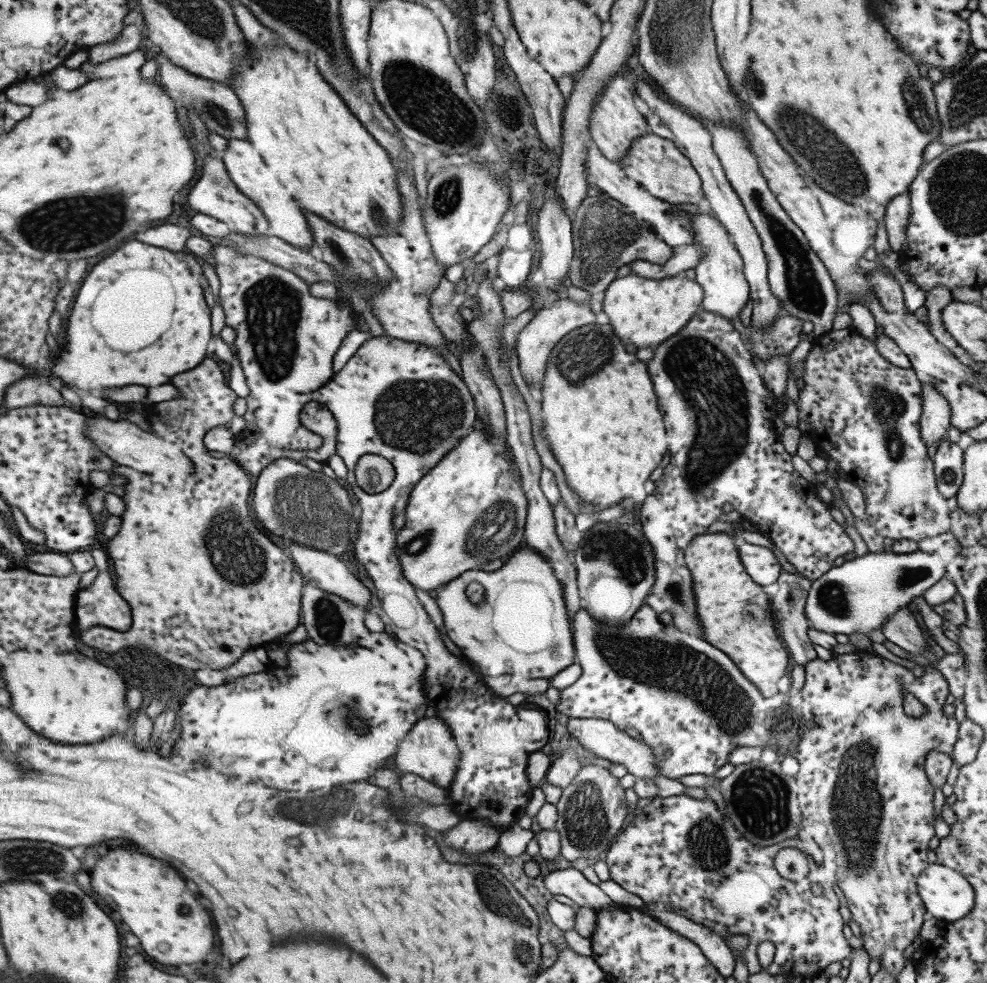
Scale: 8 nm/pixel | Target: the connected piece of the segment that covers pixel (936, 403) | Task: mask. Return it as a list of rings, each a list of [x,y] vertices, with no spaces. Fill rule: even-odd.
[[[921,392],[923,411],[919,420],[922,441],[931,447],[942,439],[951,427],[950,405],[939,392]]]

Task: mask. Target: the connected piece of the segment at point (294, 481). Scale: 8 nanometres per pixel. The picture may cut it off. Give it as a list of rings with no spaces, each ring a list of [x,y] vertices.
[[[280,457],[259,472],[253,491],[253,506],[262,504],[264,530],[266,529],[270,534],[292,538],[294,543],[338,555],[346,552],[348,544],[357,539],[359,508],[353,495],[339,478],[327,477],[322,471],[311,470],[294,459]]]

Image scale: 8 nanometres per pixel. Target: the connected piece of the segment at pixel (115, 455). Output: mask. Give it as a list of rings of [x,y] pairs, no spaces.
[[[84,411],[84,415],[87,417],[86,435],[91,438],[98,450],[108,455],[116,464],[124,464],[124,466],[130,466],[130,468],[146,472],[146,474],[152,470],[180,472],[186,476],[193,473],[192,461],[181,451],[178,445],[165,441],[153,433],[145,432],[137,424],[126,419],[111,420],[103,414],[90,411]]]

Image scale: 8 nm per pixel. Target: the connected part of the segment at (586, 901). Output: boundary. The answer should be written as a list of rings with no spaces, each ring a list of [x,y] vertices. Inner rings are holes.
[[[573,867],[549,872],[543,879],[551,896],[571,898],[580,907],[610,910],[614,904],[598,885],[588,881],[581,870]]]

